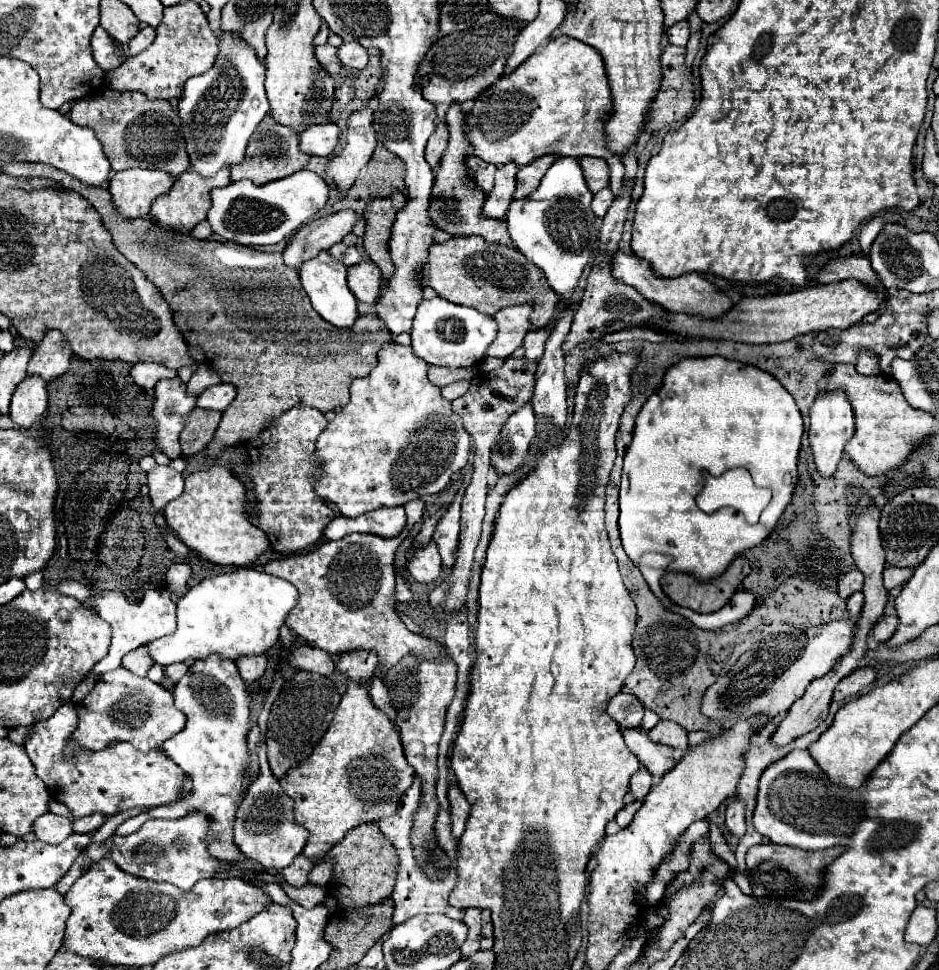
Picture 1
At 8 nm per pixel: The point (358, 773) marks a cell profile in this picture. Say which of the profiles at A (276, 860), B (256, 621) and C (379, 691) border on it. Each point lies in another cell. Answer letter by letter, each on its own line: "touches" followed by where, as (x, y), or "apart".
A: touches (292, 814)
B: apart
C: touches (375, 705)

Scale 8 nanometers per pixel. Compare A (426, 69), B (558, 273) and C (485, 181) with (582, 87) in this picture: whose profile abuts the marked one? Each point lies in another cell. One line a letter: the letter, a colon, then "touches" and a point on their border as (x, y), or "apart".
A: touches (487, 88)
B: touches (569, 156)
C: touches (484, 160)

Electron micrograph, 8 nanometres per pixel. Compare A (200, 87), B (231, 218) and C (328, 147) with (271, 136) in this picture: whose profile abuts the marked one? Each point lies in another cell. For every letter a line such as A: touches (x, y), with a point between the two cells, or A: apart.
A: touches (249, 139)
B: touches (269, 181)
C: touches (300, 148)

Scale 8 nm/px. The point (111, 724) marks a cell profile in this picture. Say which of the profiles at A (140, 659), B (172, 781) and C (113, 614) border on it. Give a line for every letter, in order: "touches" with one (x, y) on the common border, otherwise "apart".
A: touches (132, 672)
B: touches (107, 745)
C: touches (109, 671)

